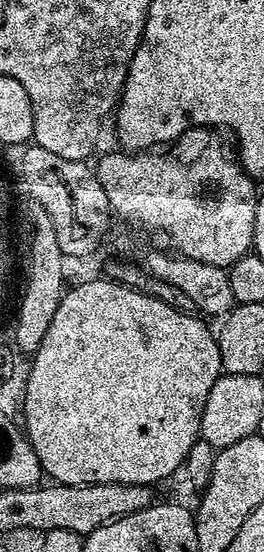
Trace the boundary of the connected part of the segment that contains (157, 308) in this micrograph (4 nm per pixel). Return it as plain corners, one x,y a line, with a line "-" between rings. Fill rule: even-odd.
99,276
93,282
84,282
73,290
72,287
65,289
62,300
58,304
58,312
54,312
54,320
50,320
50,328
46,328
46,336
42,336
42,344
36,353
31,355
32,371
29,372
28,382
24,386
24,425
28,442
37,453
43,473
53,483
61,486
77,486
117,482
152,486
183,467
190,448
200,438
200,417
202,408
206,408
206,396
210,396
210,388
214,388
222,373
216,334
208,331
208,326
203,321
207,322
195,313
170,308
170,304
162,304
162,300
154,300
154,296
146,296
131,286
109,281
104,276

